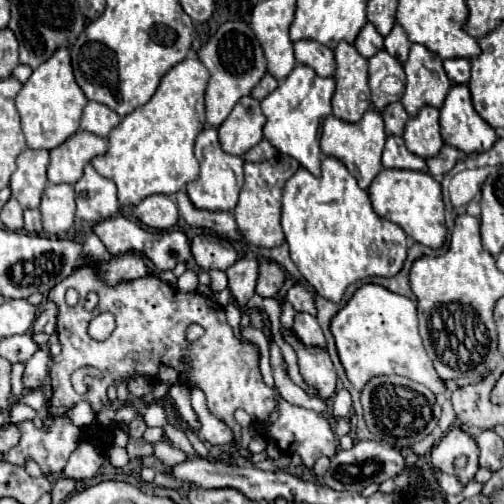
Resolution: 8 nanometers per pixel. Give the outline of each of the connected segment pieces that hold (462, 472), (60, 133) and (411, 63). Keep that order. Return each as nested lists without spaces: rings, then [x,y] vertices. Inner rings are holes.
[[[454,427],[434,447],[432,461],[438,461],[438,469],[442,469],[444,473],[456,473],[456,475],[462,477],[464,483],[468,483],[474,477],[474,473],[478,471],[478,447],[468,433]],[[462,455],[468,457],[468,463],[466,463],[464,469],[456,469],[454,461]]]
[[[56,49],[44,65],[38,65],[28,81],[22,85],[16,107],[22,117],[22,131],[26,135],[28,147],[32,149],[54,149],[64,143],[72,133],[80,129],[80,115],[88,99],[84,91],[76,85],[72,65],[70,65],[70,49]]]
[[[414,43],[410,47],[408,61],[404,63],[404,71],[406,91],[400,101],[408,115],[416,115],[416,111],[424,105],[440,109],[448,89],[452,87],[452,81],[442,67],[442,59],[424,45]]]

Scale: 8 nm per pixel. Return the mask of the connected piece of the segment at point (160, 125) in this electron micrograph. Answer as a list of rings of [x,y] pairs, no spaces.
[[[184,59],[160,81],[152,99],[124,115],[108,135],[108,151],[92,159],[92,167],[118,187],[122,205],[138,205],[154,193],[172,195],[198,177],[198,161],[192,153],[196,135],[204,129],[204,89],[208,69],[200,59]]]

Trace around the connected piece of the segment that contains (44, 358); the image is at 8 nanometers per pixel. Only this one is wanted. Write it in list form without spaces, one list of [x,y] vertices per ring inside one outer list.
[[[40,347],[28,361],[26,361],[26,369],[24,369],[24,387],[28,389],[36,389],[44,383],[46,375],[48,375],[48,363],[50,363],[50,355],[44,347]]]

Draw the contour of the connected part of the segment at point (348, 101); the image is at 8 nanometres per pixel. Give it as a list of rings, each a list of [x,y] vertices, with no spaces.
[[[340,41],[336,55],[336,91],[332,97],[332,113],[344,121],[360,121],[370,107],[368,59],[362,57],[352,43]]]

